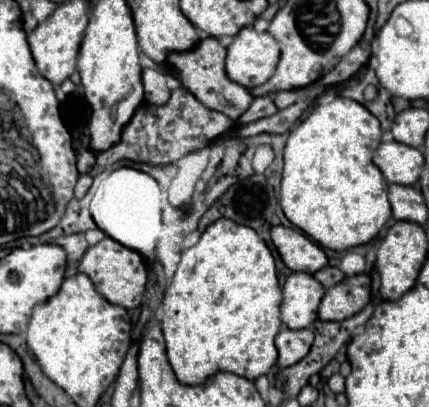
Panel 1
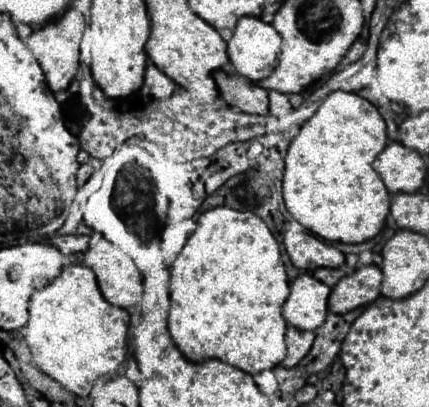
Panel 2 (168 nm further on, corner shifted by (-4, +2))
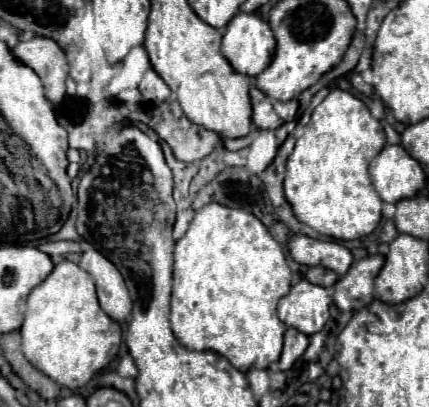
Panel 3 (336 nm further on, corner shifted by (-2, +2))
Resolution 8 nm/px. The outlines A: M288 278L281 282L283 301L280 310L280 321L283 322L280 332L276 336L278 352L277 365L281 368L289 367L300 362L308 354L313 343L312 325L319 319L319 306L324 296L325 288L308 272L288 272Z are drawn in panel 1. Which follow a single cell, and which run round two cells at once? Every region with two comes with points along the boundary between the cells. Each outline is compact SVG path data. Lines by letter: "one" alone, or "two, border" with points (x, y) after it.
A: two, border (284, 326), (292, 329), (311, 327)

